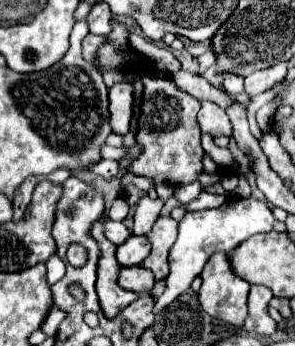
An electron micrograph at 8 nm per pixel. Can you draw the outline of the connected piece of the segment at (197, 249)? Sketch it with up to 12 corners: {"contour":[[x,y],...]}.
{"contour":[[254,197],[186,213],[170,249],[157,314],[214,253],[268,233],[274,215]]}

